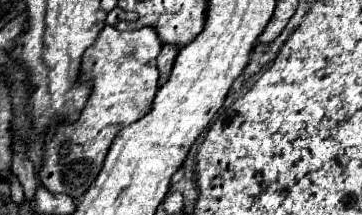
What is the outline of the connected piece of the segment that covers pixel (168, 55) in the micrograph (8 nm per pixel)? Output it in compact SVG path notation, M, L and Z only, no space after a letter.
M163 45L159 57L157 57L157 69L159 69L159 85L163 85L167 79L169 79L169 73L171 73L171 67L173 67L173 61L177 57L177 49L171 47L171 45Z

